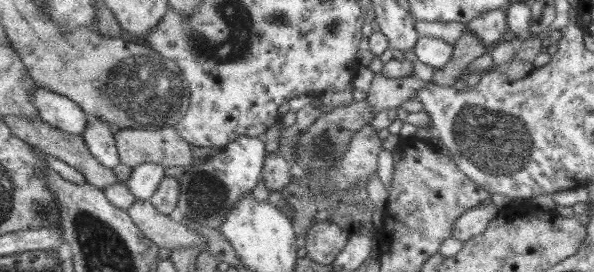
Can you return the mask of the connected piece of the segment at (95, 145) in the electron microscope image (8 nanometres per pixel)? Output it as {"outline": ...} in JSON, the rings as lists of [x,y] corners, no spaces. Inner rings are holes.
{"outline":[[[92,117],[80,136],[91,155],[103,167],[113,169],[121,161],[116,148],[116,139],[109,127],[110,123],[104,119]]]}

